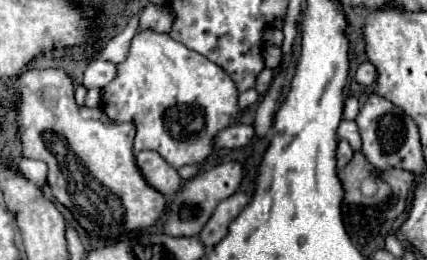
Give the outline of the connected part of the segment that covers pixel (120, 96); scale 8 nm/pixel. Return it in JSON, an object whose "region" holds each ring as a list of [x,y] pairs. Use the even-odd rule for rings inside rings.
{"region":[[[137,28],[127,58],[117,64],[115,78],[103,88],[101,108],[113,122],[133,122],[137,128],[133,150],[153,150],[159,152],[173,168],[181,168],[185,164],[203,162],[213,150],[213,138],[219,130],[229,126],[239,114],[237,106],[237,86],[225,74],[221,66],[207,60],[199,52],[189,50],[181,42],[173,40],[169,34],[159,34],[153,30]]]}

